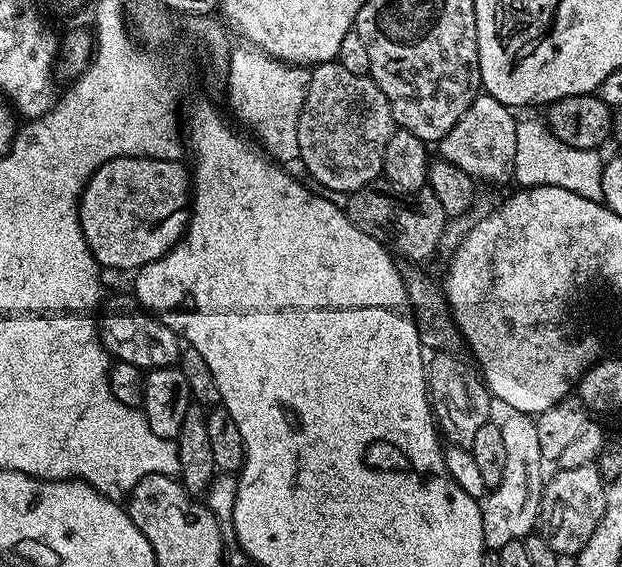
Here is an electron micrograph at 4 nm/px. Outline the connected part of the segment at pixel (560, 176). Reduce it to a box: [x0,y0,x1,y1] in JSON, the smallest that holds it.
[512,118,603,200]

